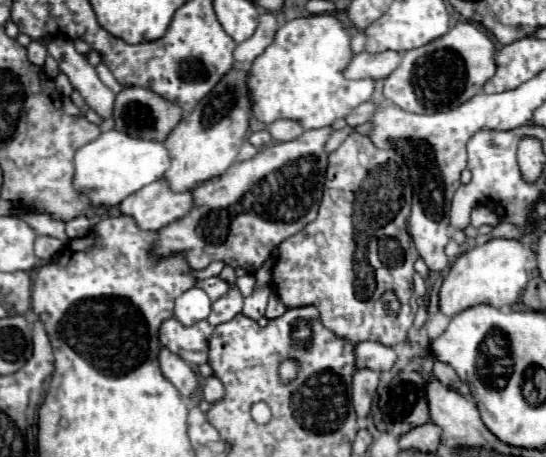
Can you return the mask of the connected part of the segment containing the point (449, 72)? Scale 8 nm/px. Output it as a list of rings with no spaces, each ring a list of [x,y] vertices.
[[[473,21],[455,23],[445,37],[437,37],[421,49],[411,49],[403,53],[401,65],[385,79],[383,93],[403,111],[411,113],[437,113],[447,111],[453,103],[463,105],[473,95],[483,91],[487,79],[493,77],[497,43],[487,31],[483,31]]]

